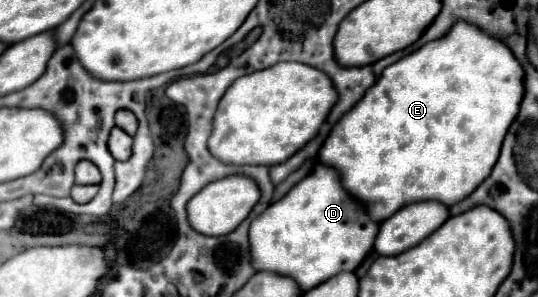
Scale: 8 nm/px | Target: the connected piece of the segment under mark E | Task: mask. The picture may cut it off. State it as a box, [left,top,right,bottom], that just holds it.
[318,21,522,223]

